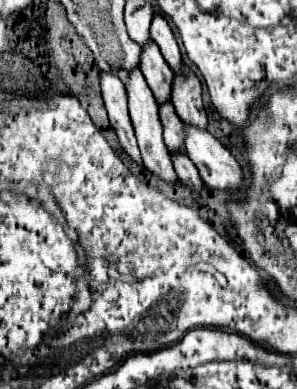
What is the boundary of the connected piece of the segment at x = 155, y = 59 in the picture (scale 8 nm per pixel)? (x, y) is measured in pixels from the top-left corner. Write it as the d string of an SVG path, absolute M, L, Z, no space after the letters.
M148 41L142 47L140 71L146 77L146 83L152 89L156 101L168 101L170 99L170 77L174 77L174 71L170 69L170 65L166 65L154 41Z

